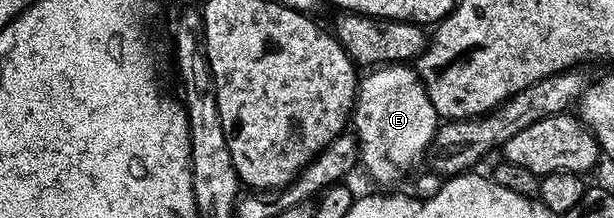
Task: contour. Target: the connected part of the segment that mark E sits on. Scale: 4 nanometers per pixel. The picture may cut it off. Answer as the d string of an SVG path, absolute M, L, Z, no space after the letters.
M406 63L376 67L367 77L358 81L355 90L355 110L353 113L353 135L359 141L359 159L364 168L379 184L395 184L415 163L419 155L426 153L434 145L435 133L439 131L441 117L429 102L427 88L419 81L414 67Z

